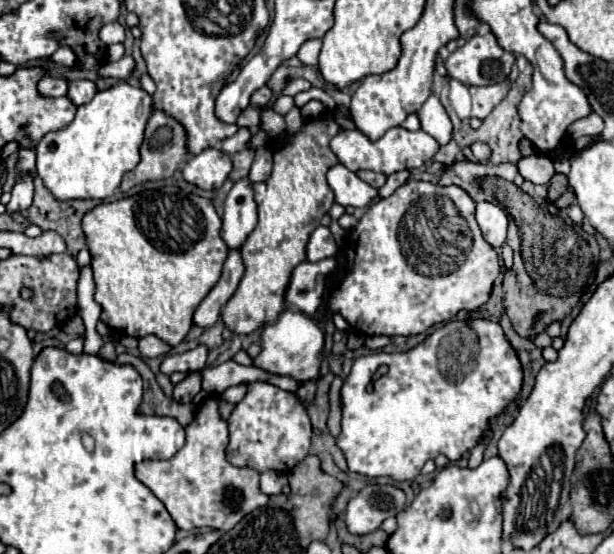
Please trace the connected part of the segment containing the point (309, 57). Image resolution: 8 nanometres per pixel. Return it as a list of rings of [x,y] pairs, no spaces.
[[[310,39],[308,43],[304,43],[298,51],[298,59],[304,63],[304,65],[316,65],[318,63],[318,53],[320,53],[320,47],[322,43],[318,39]]]

